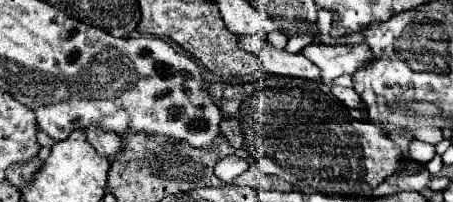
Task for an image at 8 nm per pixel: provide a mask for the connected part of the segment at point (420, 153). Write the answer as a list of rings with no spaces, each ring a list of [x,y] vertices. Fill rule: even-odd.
[[[414,141],[414,145],[410,145],[410,157],[420,161],[420,163],[428,163],[432,157],[436,155],[436,147],[424,141]]]

